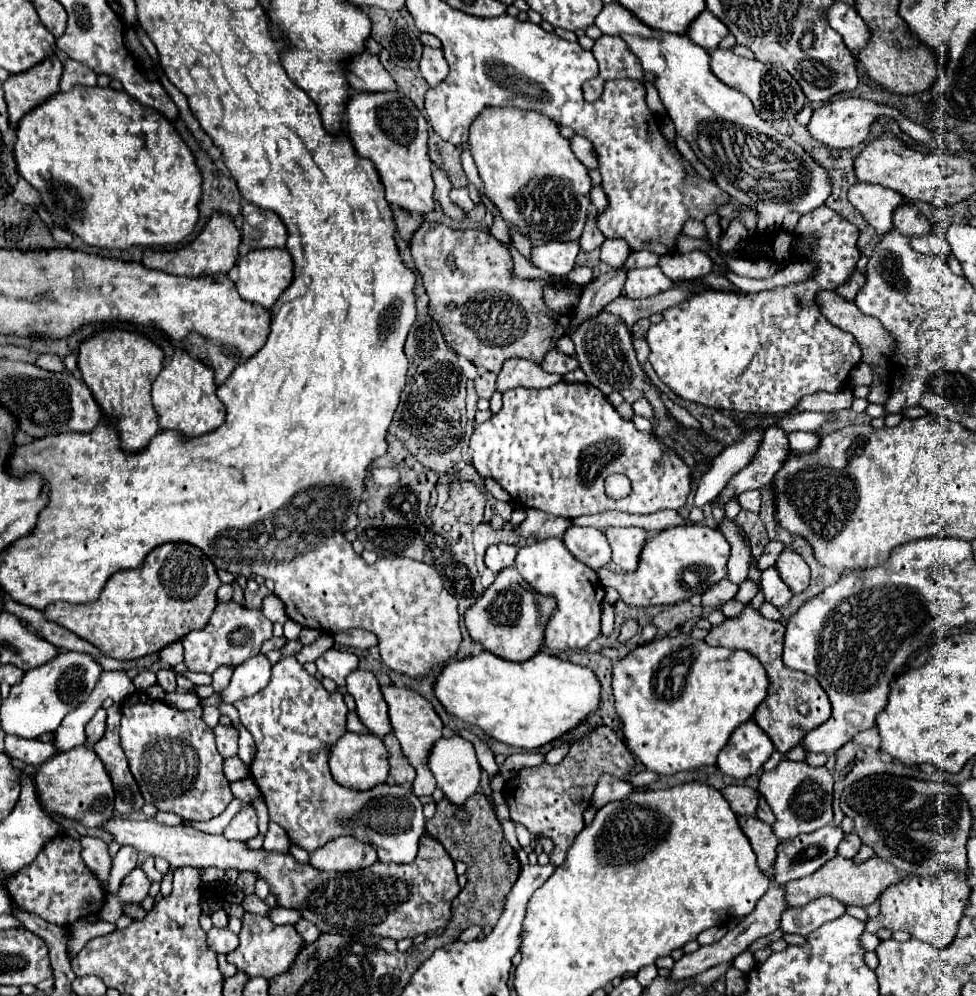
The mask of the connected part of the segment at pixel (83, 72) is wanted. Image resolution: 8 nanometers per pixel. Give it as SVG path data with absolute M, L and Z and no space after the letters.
M66 60L64 62L64 74L62 74L62 80L60 80L60 90L66 92L70 90L72 86L76 84L84 84L84 86L96 86L96 72L92 72L90 68L86 68L84 64L80 62L74 62L74 60Z

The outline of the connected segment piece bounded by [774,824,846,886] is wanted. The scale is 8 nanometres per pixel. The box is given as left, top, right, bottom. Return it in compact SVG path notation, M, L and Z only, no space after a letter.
M826 826L810 834L796 836L792 842L778 846L776 884L784 886L790 880L800 880L814 874L828 860L838 856L838 846L846 838L840 826Z

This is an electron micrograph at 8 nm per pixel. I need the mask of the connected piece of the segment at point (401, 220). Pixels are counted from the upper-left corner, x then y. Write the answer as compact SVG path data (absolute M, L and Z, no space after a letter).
M394 212L394 220L396 220L396 228L398 228L402 240L410 246L412 244L412 236L420 228L422 220L416 220L414 216L406 216L406 212Z

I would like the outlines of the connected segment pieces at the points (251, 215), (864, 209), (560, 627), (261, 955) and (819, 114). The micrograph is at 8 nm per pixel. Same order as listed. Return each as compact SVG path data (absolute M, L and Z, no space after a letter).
M246 202L242 206L242 240L254 250L286 248L288 232L278 214Z
M854 184L848 192L848 200L864 214L870 226L882 236L886 230L892 230L892 216L896 208L906 204L906 200L888 188L874 184Z
M560 538L528 544L518 550L516 570L542 596L556 600L556 610L544 626L544 646L554 652L582 650L600 636L600 614L604 602L604 588L592 568L578 562Z
M244 914L242 916L242 932L240 932L240 946L236 952L228 954L230 964L234 964L240 972L244 972L248 978L262 976L266 980L276 978L278 974L286 972L290 964L294 962L294 956L302 948L302 938L294 930L294 926L274 926L266 916L258 914Z
M838 98L832 100L828 104L824 104L822 108L816 108L812 114L812 120L808 122L808 132L822 144L830 146L830 148L854 148L858 144L862 144L872 128L872 122L878 116L890 116L890 118L900 118L900 110L892 108L892 106L882 106L870 100L862 100L862 98Z

